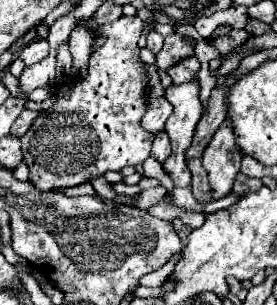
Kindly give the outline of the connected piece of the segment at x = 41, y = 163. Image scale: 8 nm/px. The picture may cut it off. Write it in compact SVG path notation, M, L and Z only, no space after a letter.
M121 16L115 22L103 24L95 32L105 36L105 44L91 54L89 68L85 78L75 78L57 88L57 100L49 110L43 110L29 132L21 136L23 160L29 166L29 182L37 186L37 190L61 190L79 186L83 182L91 182L105 172L119 172L125 166L143 164L151 156L153 134L141 128L141 116L147 109L147 85L149 76L145 72L145 64L139 58L137 40L141 36L143 22L139 16Z

